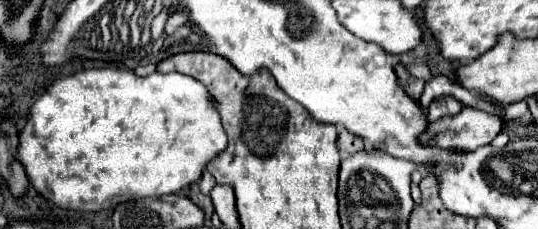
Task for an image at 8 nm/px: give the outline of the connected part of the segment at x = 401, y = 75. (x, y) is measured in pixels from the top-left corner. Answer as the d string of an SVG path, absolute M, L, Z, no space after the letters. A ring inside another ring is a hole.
M400 64L396 66L396 76L398 76L398 82L400 82L400 86L404 88L404 92L406 92L412 100L418 102L422 90L424 90L424 80L418 80L418 78L410 76L408 70L406 70L404 66L400 66Z

